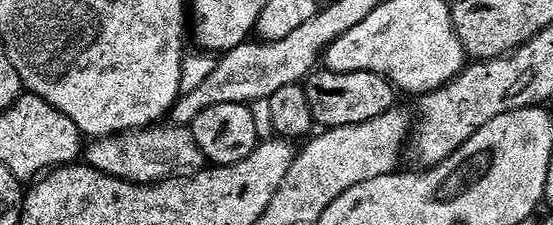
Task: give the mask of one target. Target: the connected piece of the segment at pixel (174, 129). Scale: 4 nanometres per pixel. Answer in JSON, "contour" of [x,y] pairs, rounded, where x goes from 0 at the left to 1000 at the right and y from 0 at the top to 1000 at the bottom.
{"contour":[[[307,551],[306,573],[284,569],[291,564],[242,573],[239,587],[163,622],[150,680],[152,711],[183,769],[250,813],[282,813],[365,747],[363,662],[349,613],[347,569],[316,551]]]}

